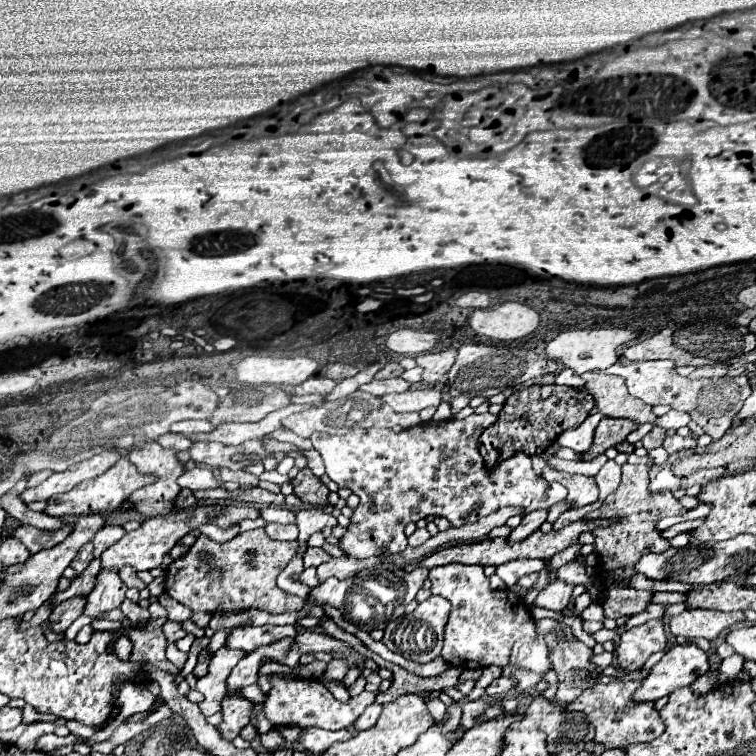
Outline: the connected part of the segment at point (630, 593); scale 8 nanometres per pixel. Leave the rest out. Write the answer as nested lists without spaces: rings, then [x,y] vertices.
[[[605,583],[603,593],[607,593],[609,597],[607,603],[603,605],[605,617],[611,617],[611,619],[637,615],[651,603],[651,591],[637,591],[637,589]]]

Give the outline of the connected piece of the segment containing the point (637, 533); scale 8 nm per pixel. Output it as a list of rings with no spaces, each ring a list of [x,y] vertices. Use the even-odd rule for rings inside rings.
[[[623,465],[623,477],[617,491],[613,491],[603,507],[589,513],[585,519],[619,519],[609,529],[597,527],[595,535],[595,551],[601,557],[601,577],[629,577],[633,575],[633,565],[647,553],[663,553],[669,549],[669,541],[661,537],[655,529],[655,523],[667,515],[683,515],[687,509],[673,497],[671,491],[649,491],[649,465]]]

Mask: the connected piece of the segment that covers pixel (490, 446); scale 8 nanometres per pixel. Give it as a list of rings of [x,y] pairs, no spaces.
[[[531,385],[527,389],[515,391],[503,411],[499,413],[497,425],[485,429],[479,439],[479,453],[485,461],[485,469],[497,467],[501,461],[513,457],[513,453],[525,453],[529,457],[541,455],[549,449],[555,439],[573,427],[579,427],[593,407],[593,397],[577,391],[575,387],[559,387],[559,385]]]

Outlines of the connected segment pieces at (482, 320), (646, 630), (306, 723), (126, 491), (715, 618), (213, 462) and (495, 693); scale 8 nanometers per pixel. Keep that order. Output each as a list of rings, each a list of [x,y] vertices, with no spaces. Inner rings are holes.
[[[509,301],[473,311],[469,325],[481,337],[493,341],[515,341],[537,329],[539,313],[523,303]]]
[[[663,619],[647,621],[639,627],[633,627],[621,635],[621,645],[617,649],[617,665],[625,671],[643,669],[651,653],[667,647],[667,633]]]
[[[279,677],[271,679],[273,687],[269,691],[269,697],[265,701],[265,717],[273,727],[287,727],[287,725],[297,725],[297,727],[321,727],[321,729],[347,729],[351,727],[357,717],[365,711],[367,705],[373,703],[375,693],[363,691],[357,697],[351,697],[347,703],[337,701],[321,681],[317,679],[297,679],[297,681],[285,681]]]
[[[121,457],[121,461],[111,467],[107,473],[103,473],[101,477],[93,479],[93,481],[83,481],[81,485],[77,485],[77,489],[71,489],[67,493],[61,493],[57,497],[53,497],[45,509],[47,515],[51,517],[65,517],[65,515],[73,515],[73,517],[81,517],[81,515],[89,515],[89,513],[95,513],[95,511],[115,511],[121,501],[125,501],[133,491],[153,483],[155,477],[153,475],[143,475],[137,471],[137,467],[127,459],[127,457]]]
[[[693,609],[685,611],[677,617],[671,617],[669,631],[677,637],[705,637],[709,641],[715,641],[723,631],[731,629],[737,623],[745,621],[743,611],[735,613],[721,613],[721,611],[707,611],[707,609]]]
[[[251,439],[241,445],[225,443],[195,443],[191,449],[191,459],[209,467],[229,467],[233,471],[245,469],[253,463],[263,463],[271,451],[263,447],[261,439]]]
[[[499,677],[495,679],[489,687],[487,687],[487,695],[489,697],[499,697],[499,695],[505,695],[507,691],[511,691],[513,687],[517,685],[517,679],[515,677]]]

